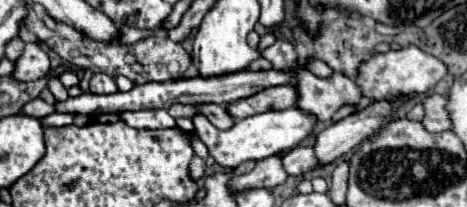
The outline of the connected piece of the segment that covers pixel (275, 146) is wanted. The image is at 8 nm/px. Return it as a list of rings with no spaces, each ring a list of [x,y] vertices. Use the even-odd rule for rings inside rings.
[[[287,108],[287,110],[269,110],[269,112],[261,112],[261,114],[253,114],[247,116],[243,120],[239,120],[231,130],[223,132],[217,130],[205,116],[195,116],[193,124],[195,124],[195,132],[199,134],[201,142],[207,146],[209,156],[223,168],[237,168],[239,164],[247,162],[247,160],[261,160],[273,154],[283,154],[295,146],[301,144],[301,140],[305,140],[309,134],[315,132],[315,116],[313,114],[305,114],[299,108]]]

